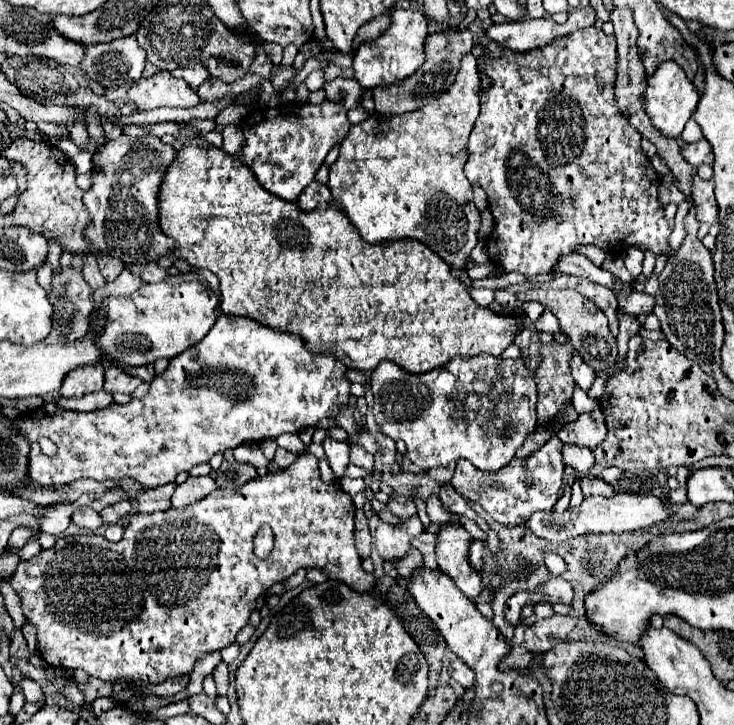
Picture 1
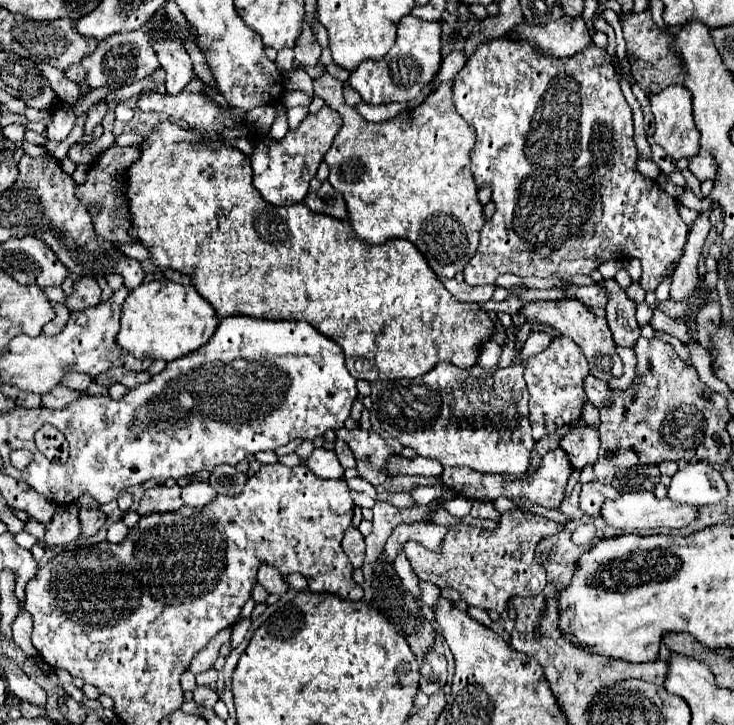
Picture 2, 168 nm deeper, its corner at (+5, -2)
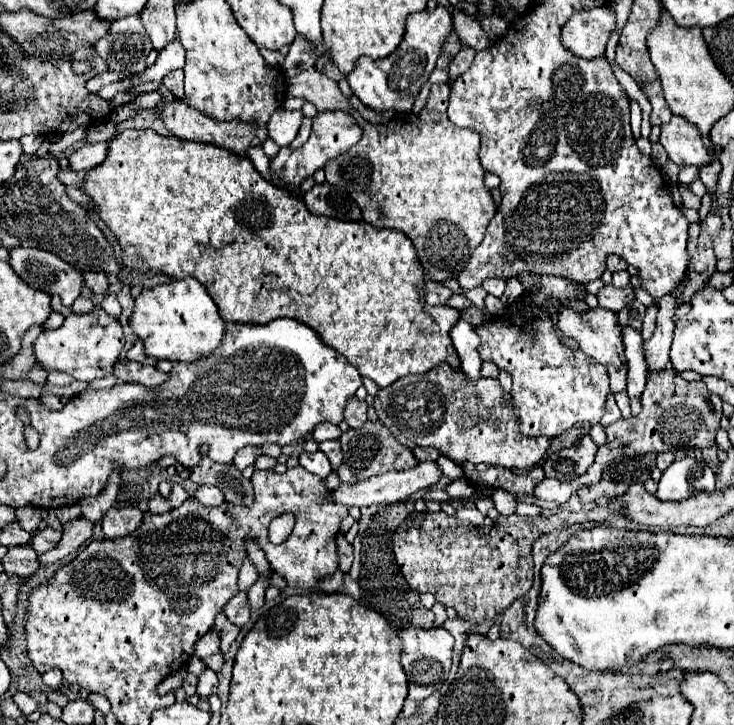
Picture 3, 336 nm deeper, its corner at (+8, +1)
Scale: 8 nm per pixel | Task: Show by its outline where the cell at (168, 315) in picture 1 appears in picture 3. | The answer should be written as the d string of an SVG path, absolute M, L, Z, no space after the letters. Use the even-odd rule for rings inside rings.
M185 278L143 290L135 298L131 328L143 340L149 356L171 362L195 362L219 348L225 322L203 284L195 278Z

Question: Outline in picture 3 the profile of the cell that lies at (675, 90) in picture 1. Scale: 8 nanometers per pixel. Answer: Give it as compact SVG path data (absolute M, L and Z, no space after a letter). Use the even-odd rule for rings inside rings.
M681 116L661 126L661 144L677 166L705 166L715 160L713 148L707 146L699 130Z

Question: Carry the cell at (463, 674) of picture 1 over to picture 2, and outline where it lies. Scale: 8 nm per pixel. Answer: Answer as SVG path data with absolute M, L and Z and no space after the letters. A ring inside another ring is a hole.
M428 653L422 661L422 667L420 667L420 689L426 695L432 695L446 685L446 677L448 677L446 657L436 655L436 653Z

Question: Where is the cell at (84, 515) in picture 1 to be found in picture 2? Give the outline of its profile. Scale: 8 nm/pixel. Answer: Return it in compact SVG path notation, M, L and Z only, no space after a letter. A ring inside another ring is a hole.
M68 505L56 509L54 517L46 525L46 545L56 547L62 543L70 543L80 535L80 525L78 525L78 507Z

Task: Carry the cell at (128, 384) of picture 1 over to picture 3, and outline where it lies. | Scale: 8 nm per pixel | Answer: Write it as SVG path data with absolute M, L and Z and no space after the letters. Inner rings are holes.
M119 362L115 364L113 374L119 378L119 382L135 382L147 388L157 388L169 378L169 374L157 370L155 366L145 366L139 362Z

